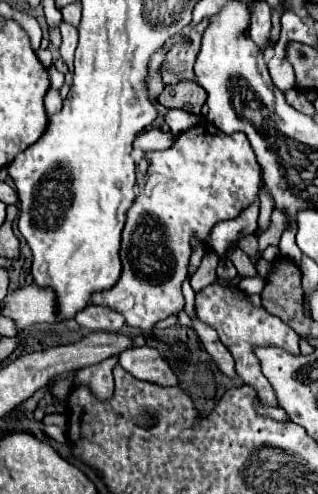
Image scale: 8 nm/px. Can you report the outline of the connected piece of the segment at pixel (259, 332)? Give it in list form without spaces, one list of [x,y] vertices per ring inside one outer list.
[[[207,285],[205,289],[197,291],[195,293],[195,309],[197,309],[197,317],[205,325],[213,327],[217,331],[221,343],[225,347],[229,347],[231,355],[235,357],[237,375],[243,379],[243,383],[251,385],[265,405],[279,407],[275,389],[271,387],[269,379],[265,379],[265,375],[261,371],[261,363],[257,361],[255,349],[261,347],[261,345],[275,345],[279,349],[285,349],[291,355],[299,355],[299,337],[297,337],[297,333],[289,325],[285,325],[281,319],[267,313],[263,307],[251,305],[239,293],[231,293],[227,289],[221,289],[219,285]]]

